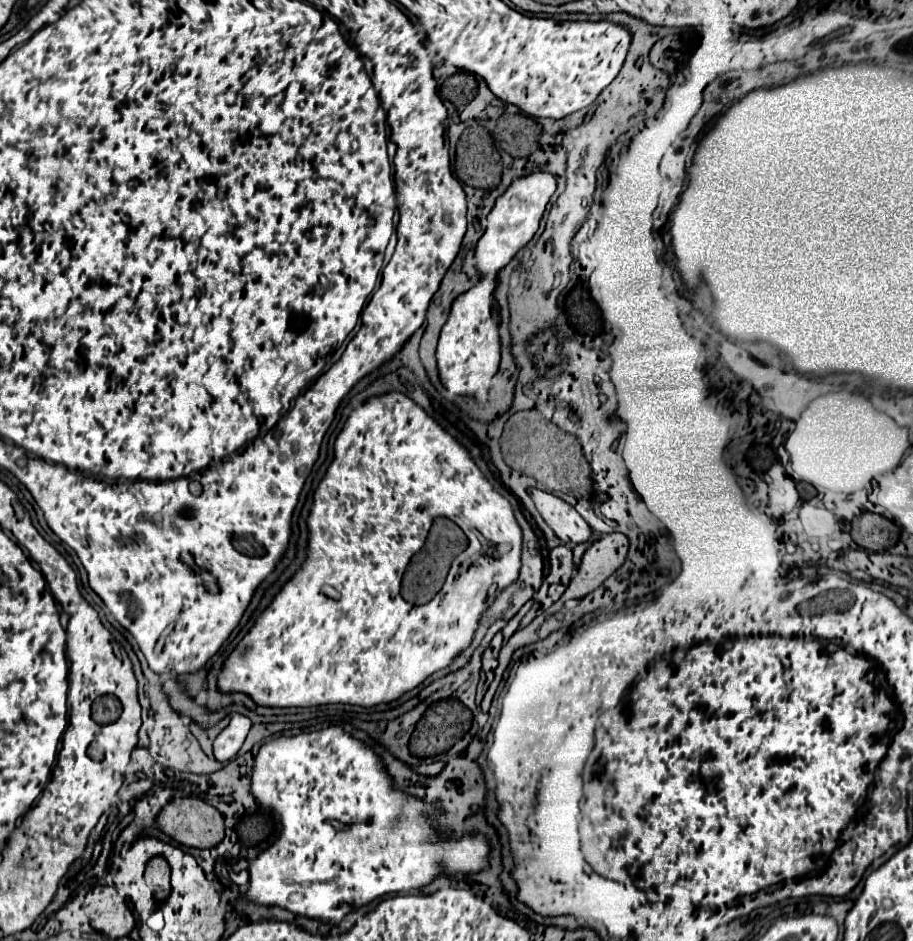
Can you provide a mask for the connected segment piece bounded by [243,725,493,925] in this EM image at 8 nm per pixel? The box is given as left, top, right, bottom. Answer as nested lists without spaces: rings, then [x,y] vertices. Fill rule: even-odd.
[[[329,725],[327,729],[321,731],[311,731],[311,733],[299,733],[293,737],[277,737],[269,743],[263,743],[259,753],[253,759],[253,771],[251,771],[251,795],[253,799],[263,805],[267,811],[275,813],[281,821],[281,835],[275,839],[267,849],[263,849],[255,859],[249,861],[249,889],[243,895],[243,901],[253,903],[253,905],[269,905],[269,907],[281,907],[287,909],[295,915],[303,915],[309,919],[315,919],[319,923],[327,925],[341,925],[341,921],[353,913],[355,909],[365,907],[367,903],[375,901],[377,897],[389,895],[389,893],[413,893],[423,889],[425,885],[431,885],[439,877],[453,877],[453,875],[475,875],[485,869],[489,869],[489,855],[491,855],[491,843],[483,833],[475,831],[465,831],[463,835],[455,835],[447,827],[437,827],[437,821],[441,815],[445,815],[443,803],[437,801],[425,801],[417,795],[405,793],[403,789],[395,787],[395,779],[389,775],[387,767],[383,765],[381,757],[361,739],[351,737],[343,727],[339,725]]]

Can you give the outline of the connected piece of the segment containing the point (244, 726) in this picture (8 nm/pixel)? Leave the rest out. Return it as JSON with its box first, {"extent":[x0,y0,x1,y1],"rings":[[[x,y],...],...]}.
{"extent":[213,713,252,761],"rings":[[[240,713],[232,714],[227,727],[213,741],[213,755],[215,755],[215,759],[229,761],[231,757],[235,757],[251,727],[252,722],[247,716]]]}

